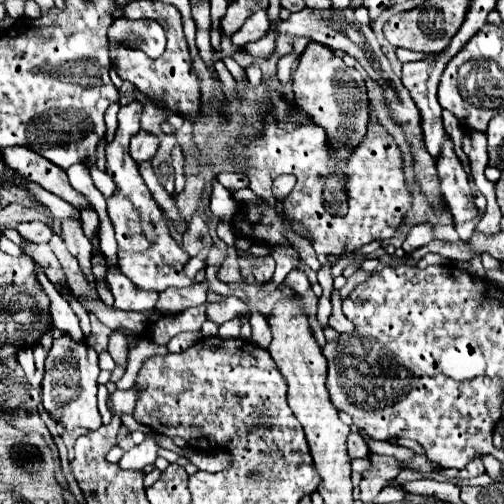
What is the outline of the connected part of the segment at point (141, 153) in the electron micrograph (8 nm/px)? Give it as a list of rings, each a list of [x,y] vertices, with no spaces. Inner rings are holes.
[[[140,129],[138,135],[134,135],[134,139],[130,141],[130,157],[136,161],[136,163],[142,163],[142,161],[150,161],[158,149],[160,141],[158,137],[154,137],[152,133]]]

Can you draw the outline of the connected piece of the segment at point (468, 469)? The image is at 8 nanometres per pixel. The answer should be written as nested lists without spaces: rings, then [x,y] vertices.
[[[480,457],[469,462],[469,464],[459,471],[461,478],[473,478],[485,473],[485,468]]]

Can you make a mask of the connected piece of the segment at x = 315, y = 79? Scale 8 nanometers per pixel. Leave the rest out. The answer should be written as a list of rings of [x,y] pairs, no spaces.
[[[308,43],[306,51],[300,57],[298,69],[294,71],[294,101],[296,105],[320,127],[326,129],[330,139],[338,143],[338,147],[354,147],[358,139],[366,133],[366,123],[370,119],[368,107],[360,105],[358,97],[366,95],[364,79],[358,75],[356,69],[344,65],[334,51],[322,43]]]

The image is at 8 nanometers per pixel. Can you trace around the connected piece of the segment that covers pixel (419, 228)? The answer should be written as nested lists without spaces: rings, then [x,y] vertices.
[[[430,223],[414,225],[414,227],[410,229],[410,233],[408,233],[408,237],[404,239],[402,249],[410,255],[414,249],[418,249],[418,247],[422,247],[422,245],[430,243],[430,241],[434,239],[434,233],[432,233],[432,231],[434,231],[434,229],[432,229],[432,225],[430,225]]]

